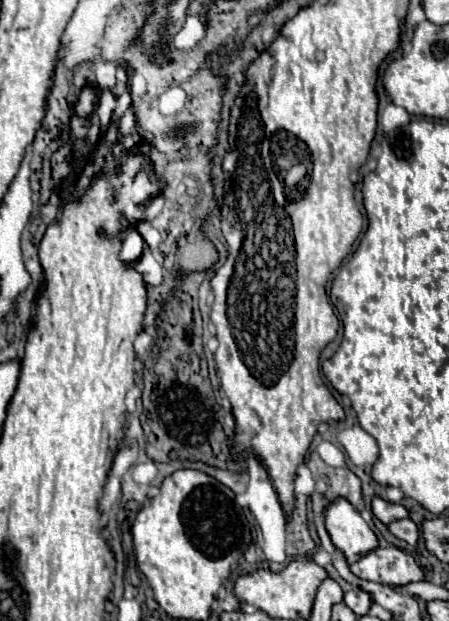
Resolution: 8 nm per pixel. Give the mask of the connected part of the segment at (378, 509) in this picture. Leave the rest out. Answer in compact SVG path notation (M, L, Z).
M378 496L372 498L372 514L382 522L382 524L390 524L394 520L400 520L400 518L406 518L408 516L408 510L402 506L402 504L394 504L394 502L388 502L388 500L382 500Z

